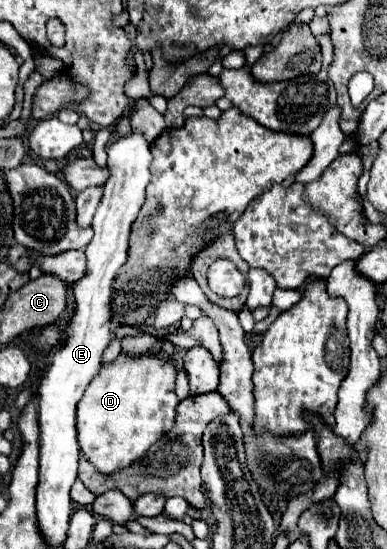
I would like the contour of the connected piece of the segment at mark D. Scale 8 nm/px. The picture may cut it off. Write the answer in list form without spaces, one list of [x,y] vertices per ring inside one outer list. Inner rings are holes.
[[[120,355],[114,363],[102,365],[100,375],[96,375],[92,379],[84,397],[80,399],[78,417],[76,417],[80,451],[100,473],[112,475],[112,473],[128,467],[128,463],[136,463],[140,457],[146,455],[148,447],[152,447],[166,433],[164,401],[180,401],[174,391],[174,381],[176,381],[176,369],[174,369],[172,361],[160,359],[154,355],[142,355],[136,359],[128,359],[128,357]]]

